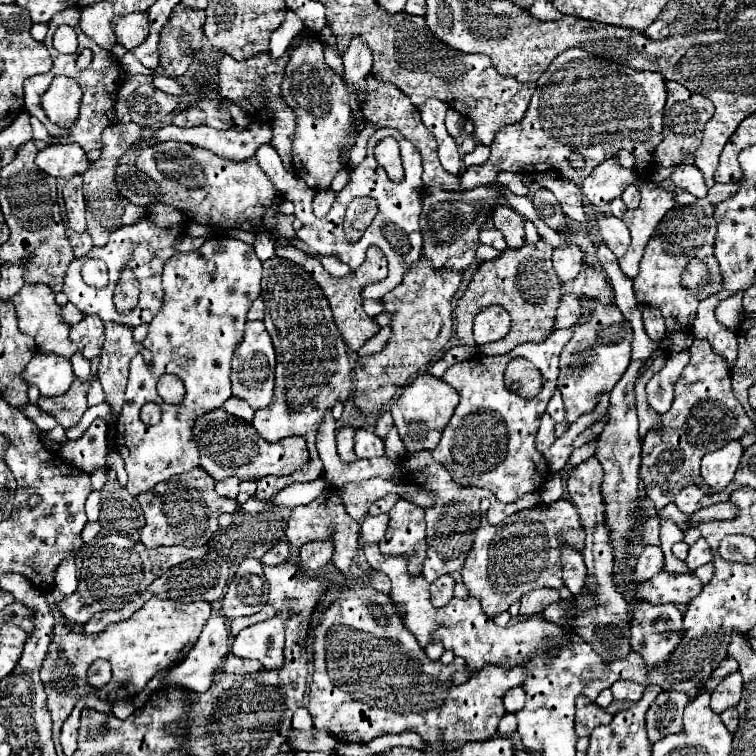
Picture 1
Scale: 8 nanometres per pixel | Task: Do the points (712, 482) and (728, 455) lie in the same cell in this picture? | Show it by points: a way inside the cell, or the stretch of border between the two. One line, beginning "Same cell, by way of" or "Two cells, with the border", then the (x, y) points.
Same cell, by way of (723, 469)

